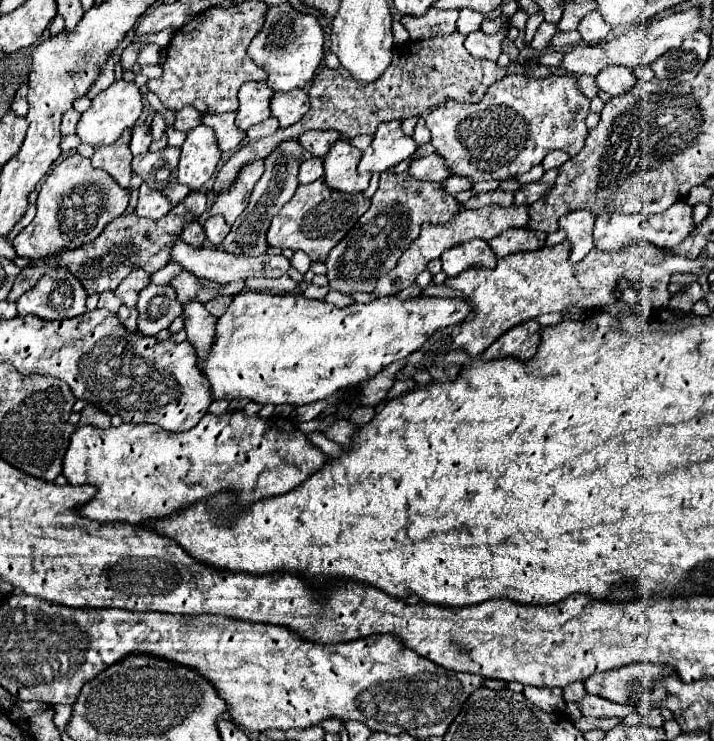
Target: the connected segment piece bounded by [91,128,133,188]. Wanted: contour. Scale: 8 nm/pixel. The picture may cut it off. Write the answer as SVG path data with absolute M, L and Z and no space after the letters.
M127 128L119 140L115 144L109 146L95 146L95 154L93 154L93 166L101 168L105 172L109 172L113 176L113 180L123 186L129 188L129 180L131 180L131 150L129 150L129 140L131 140L131 128Z

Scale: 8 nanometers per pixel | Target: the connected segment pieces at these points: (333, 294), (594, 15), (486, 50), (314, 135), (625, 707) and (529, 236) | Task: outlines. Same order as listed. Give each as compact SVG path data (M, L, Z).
M330 290L327 298L325 298L325 302L333 304L333 306L337 306L337 308L345 308L345 306L351 306L355 300L353 300L353 296L347 296L347 294Z
M593 10L593 12L589 12L587 16L581 18L577 30L579 30L581 40L585 44L597 44L597 42L601 42L609 34L611 26L607 22L603 22L599 10Z
M507 26L499 32L499 34L483 34L481 30L475 30L467 36L465 40L465 48L471 52L471 56L475 58L485 58L485 60L497 60L501 54L501 42L507 34Z
M307 130L299 136L301 146L315 156L325 156L339 138L341 134L335 130Z
M585 696L581 702L581 712L583 716L595 716L595 718L625 718L627 714L635 712L635 707L629 704L617 704L617 702L609 702L601 696Z
M509 228L507 232L499 234L489 242L491 250L497 258L503 258L513 252L525 252L525 250L537 250L543 248L547 240L545 232L529 230L529 228Z

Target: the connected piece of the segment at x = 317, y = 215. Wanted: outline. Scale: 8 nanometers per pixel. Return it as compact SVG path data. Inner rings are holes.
M323 178L311 184L299 184L295 196L275 214L267 232L267 242L281 250L303 250L313 262L325 262L329 250L347 234L347 230L351 230L359 216L367 212L367 206L369 200L365 200L363 194L341 194L329 190Z

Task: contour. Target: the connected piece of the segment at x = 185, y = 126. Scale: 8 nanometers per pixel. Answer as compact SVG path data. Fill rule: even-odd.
M187 106L183 110L177 112L177 120L175 120L175 130L181 130L181 132L189 132L193 130L195 126L201 124L201 114L193 108L193 106Z

